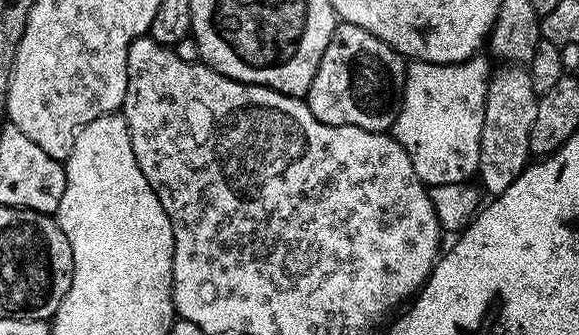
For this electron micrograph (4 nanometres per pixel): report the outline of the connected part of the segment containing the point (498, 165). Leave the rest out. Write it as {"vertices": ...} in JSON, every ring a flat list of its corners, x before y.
{"vertices":[[503,65,500,68,487,83,485,121,481,125,481,153,477,172,482,190,486,194,488,191,488,196,491,197,505,193,505,189,517,181,532,158,529,133,533,129,539,108,539,96,533,89,530,70,523,65]]}

